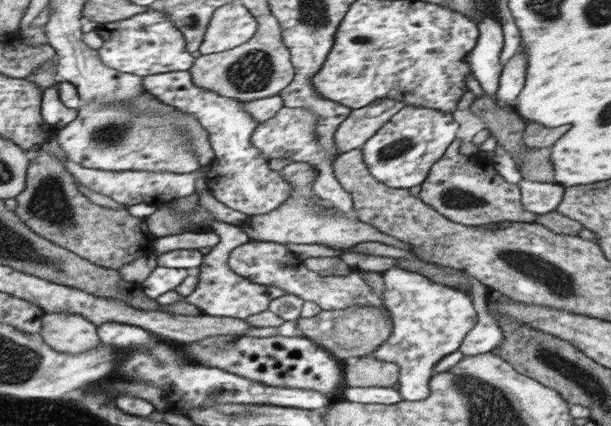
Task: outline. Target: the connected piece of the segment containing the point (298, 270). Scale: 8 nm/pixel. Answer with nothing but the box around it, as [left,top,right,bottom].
[230,240,385,311]

